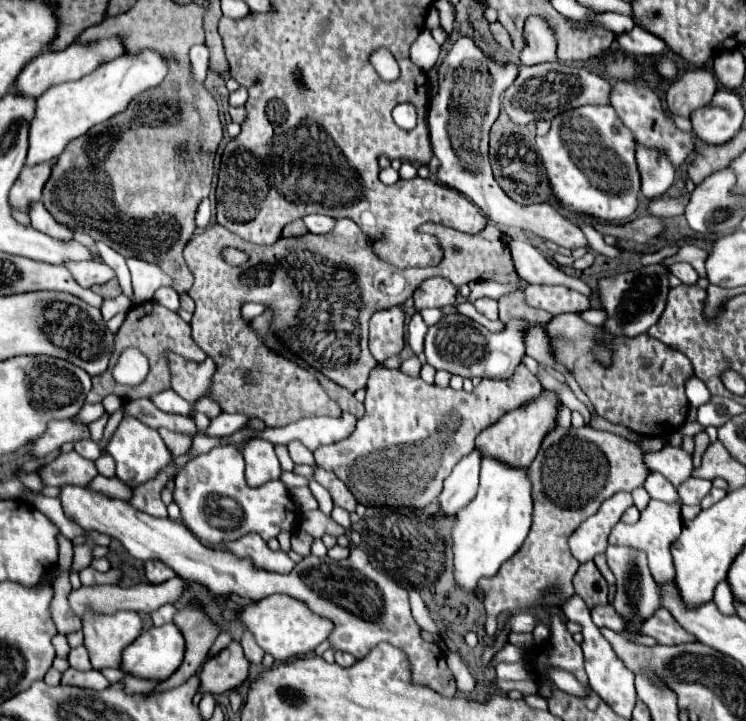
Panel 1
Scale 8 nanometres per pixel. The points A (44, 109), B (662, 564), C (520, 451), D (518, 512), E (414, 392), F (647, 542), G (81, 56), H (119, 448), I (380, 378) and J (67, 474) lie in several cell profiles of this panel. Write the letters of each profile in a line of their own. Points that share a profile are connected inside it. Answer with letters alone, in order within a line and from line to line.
A
B F
C
D
E I
G
H
J

